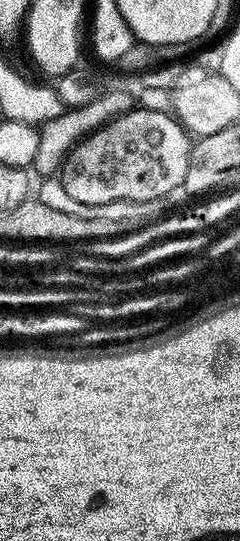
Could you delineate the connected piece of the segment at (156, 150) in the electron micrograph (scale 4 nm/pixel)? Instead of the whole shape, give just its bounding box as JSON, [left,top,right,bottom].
[61,107,192,204]

